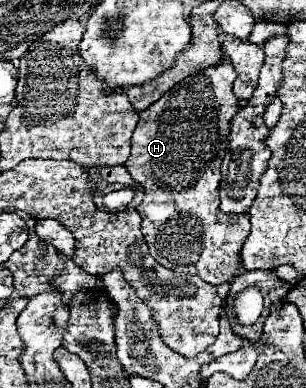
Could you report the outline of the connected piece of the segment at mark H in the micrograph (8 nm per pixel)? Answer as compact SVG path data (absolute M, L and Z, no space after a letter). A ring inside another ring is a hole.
M222 53L220 63L190 75L180 81L172 91L164 93L154 105L140 113L138 127L132 135L132 155L124 163L134 181L144 187L144 201L136 207L142 217L142 235L150 247L150 255L164 267L176 273L196 273L210 285L218 287L230 283L240 263L240 247L250 234L249 214L228 215L220 211L220 163L228 147L230 119L240 109L238 99L232 93L236 71L228 57Z

